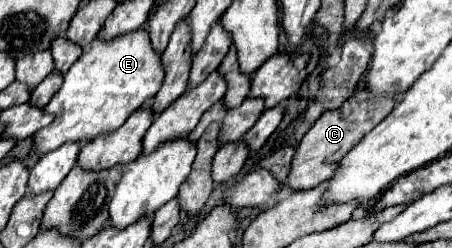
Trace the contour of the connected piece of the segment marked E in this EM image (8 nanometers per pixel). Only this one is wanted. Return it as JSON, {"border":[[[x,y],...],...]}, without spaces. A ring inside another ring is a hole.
{"border":[[[139,28],[135,32],[125,32],[123,36],[115,36],[111,40],[101,40],[97,36],[91,42],[89,50],[85,50],[81,54],[81,58],[69,68],[69,72],[65,74],[63,86],[51,98],[51,102],[45,106],[45,112],[55,114],[55,120],[35,134],[33,150],[39,154],[47,154],[65,142],[81,142],[81,140],[87,142],[99,134],[117,130],[139,106],[143,106],[149,100],[149,96],[153,98],[159,92],[159,88],[163,84],[163,76],[165,76],[165,72],[163,72],[163,64],[161,64],[161,54],[153,50],[149,32],[145,28]]]}

